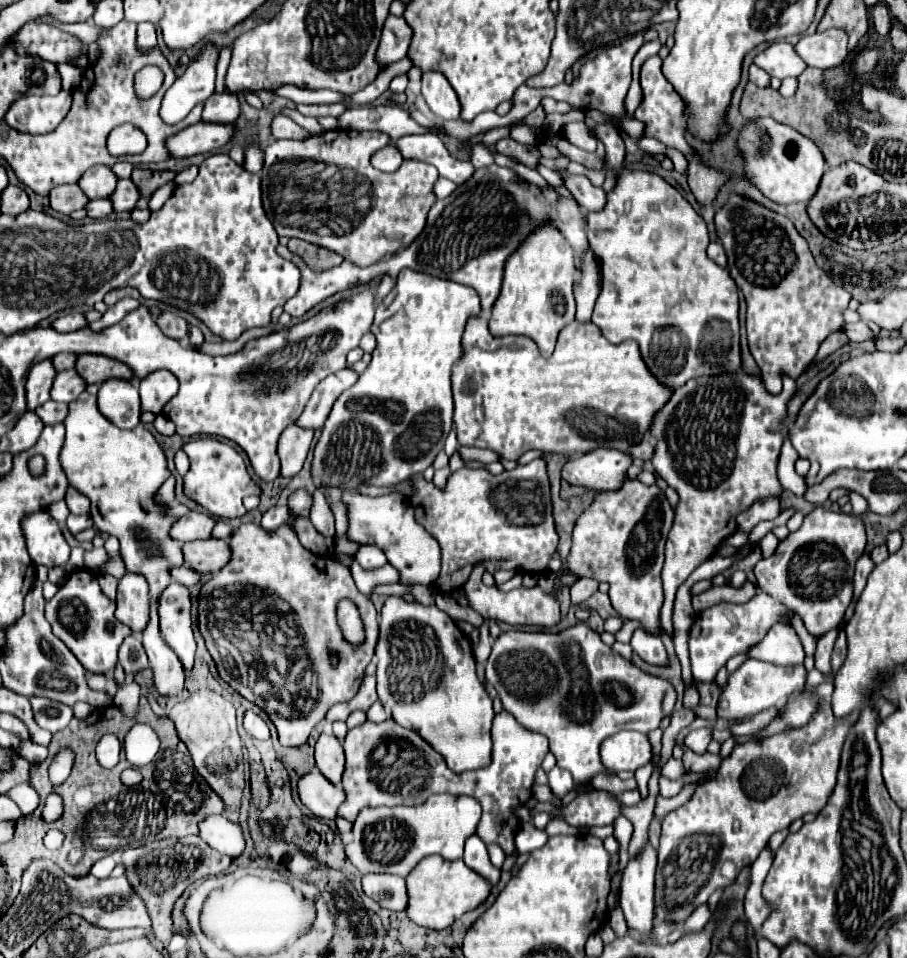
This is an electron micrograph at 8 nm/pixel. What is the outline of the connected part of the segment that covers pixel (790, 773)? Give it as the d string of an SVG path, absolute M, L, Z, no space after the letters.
M821 700L817 712L805 726L787 728L781 734L773 734L761 742L739 742L733 752L721 762L717 774L709 782L697 786L693 796L681 808L665 816L655 876L655 920L683 924L691 916L691 912L697 906L705 904L717 888L731 884L721 876L721 866L727 860L731 860L737 870L751 866L775 832L789 828L793 820L803 818L807 812L817 814L821 806L825 806L837 780L845 726L849 726L849 720L837 722L829 702Z

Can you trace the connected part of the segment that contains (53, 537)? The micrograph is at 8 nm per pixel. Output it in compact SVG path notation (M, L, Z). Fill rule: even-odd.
M45 510L25 516L21 530L25 534L29 556L35 564L53 568L63 566L69 560L69 544L65 542L59 524L45 514Z

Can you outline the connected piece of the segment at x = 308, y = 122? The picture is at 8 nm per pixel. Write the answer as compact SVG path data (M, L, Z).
M284 109L282 113L308 130L311 135L321 134L326 130L319 124L316 118L303 116L296 110Z

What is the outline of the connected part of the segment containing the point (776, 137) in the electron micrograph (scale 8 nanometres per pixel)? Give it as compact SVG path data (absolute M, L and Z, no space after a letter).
M757 118L743 128L739 148L747 160L747 172L751 180L777 204L809 202L825 172L825 158L817 144L799 134L791 126L779 124L773 118Z

